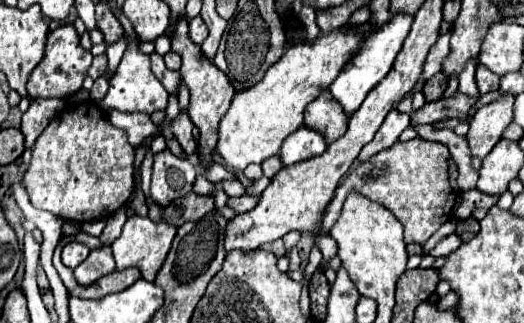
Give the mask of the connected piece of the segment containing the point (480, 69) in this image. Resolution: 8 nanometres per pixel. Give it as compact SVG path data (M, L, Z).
M481 63L477 65L477 87L479 87L481 95L487 91L493 91L493 89L499 89L499 77L493 71L485 69L485 65L481 65Z

